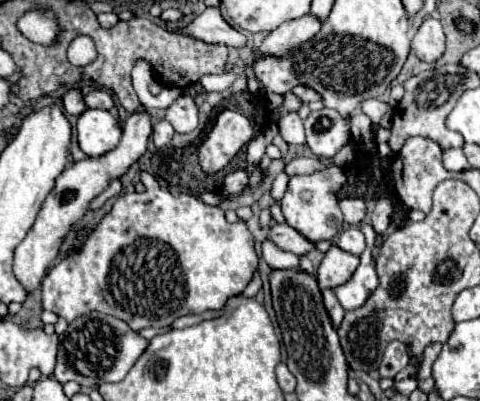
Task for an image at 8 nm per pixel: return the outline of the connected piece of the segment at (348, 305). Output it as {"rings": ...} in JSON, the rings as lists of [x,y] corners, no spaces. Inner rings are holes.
{"rings":[[[366,222],[360,228],[362,228],[362,232],[366,236],[368,248],[360,254],[360,266],[356,268],[356,272],[352,274],[352,278],[346,284],[334,288],[334,294],[340,300],[340,304],[342,304],[344,310],[356,310],[356,308],[360,308],[366,302],[366,298],[370,296],[370,292],[374,292],[376,286],[378,286],[378,276],[376,276],[374,260],[370,256],[376,234],[374,234],[372,226],[366,224]]]}

